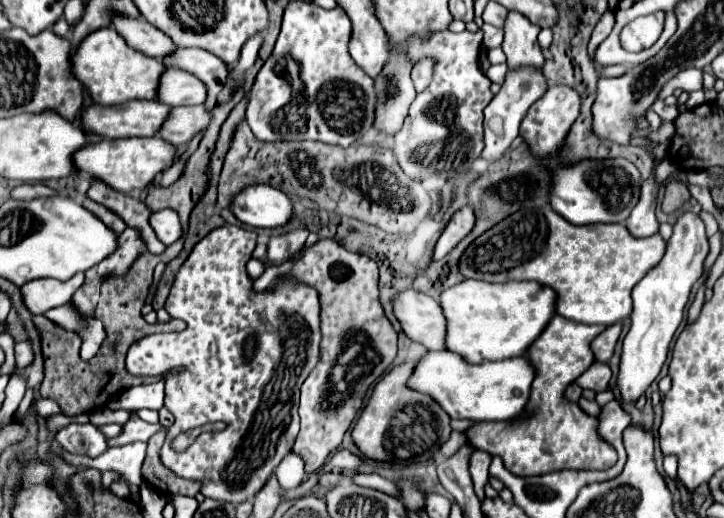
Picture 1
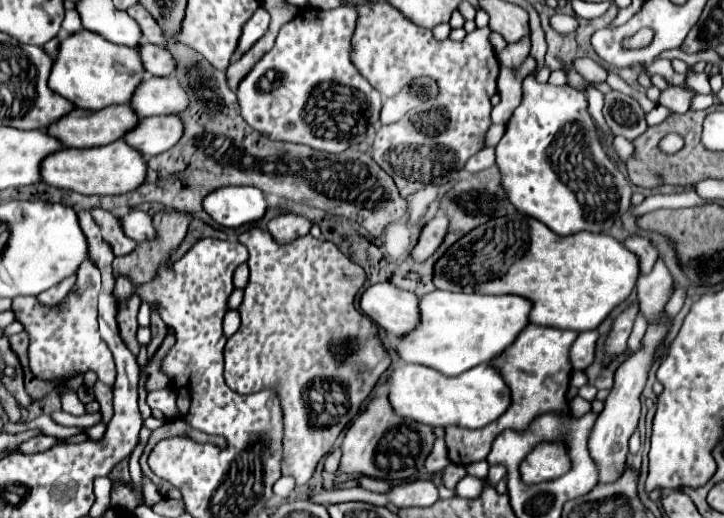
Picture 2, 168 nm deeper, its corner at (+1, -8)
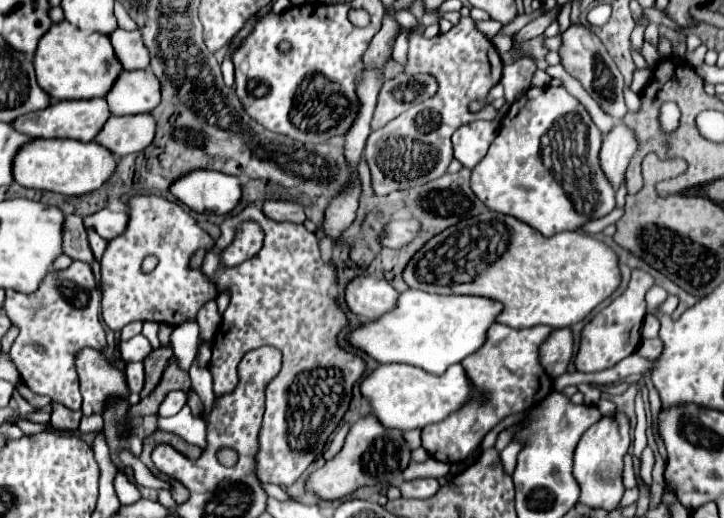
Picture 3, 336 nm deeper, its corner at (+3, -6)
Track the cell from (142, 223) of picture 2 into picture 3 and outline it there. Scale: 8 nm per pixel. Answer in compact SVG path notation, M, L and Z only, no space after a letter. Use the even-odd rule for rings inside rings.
M101 209L93 215L87 215L83 217L85 221L85 229L95 229L103 239L113 239L117 235L121 235L127 227L127 213L121 211L121 213L113 213L109 209Z

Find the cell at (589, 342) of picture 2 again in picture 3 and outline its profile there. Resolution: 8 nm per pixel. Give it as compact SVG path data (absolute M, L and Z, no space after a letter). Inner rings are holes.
M555 329L541 343L539 361L541 367L551 375L551 379L563 375L573 357L573 337L569 329Z

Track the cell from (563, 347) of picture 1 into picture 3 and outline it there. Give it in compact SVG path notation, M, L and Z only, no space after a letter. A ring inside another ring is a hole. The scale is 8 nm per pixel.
M505 325L489 327L485 345L481 345L477 353L471 353L465 357L465 363L461 363L471 385L477 389L477 397L471 397L457 413L451 413L445 421L427 425L421 431L423 449L437 461L459 463L481 445L485 433L489 433L501 419L543 401L551 393L553 381L539 365L539 345L549 337L551 331L553 329L547 325L529 329L511 329Z

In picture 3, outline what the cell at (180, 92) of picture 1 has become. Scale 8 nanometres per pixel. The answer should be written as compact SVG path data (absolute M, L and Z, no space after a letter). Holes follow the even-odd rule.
M149 69L121 71L121 77L105 97L111 115L149 113L161 101L161 87Z

